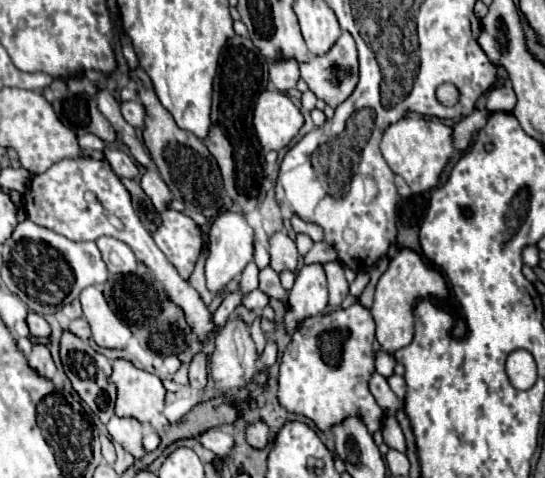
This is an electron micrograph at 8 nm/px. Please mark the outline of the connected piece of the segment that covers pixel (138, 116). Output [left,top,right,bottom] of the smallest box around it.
[122,100,146,128]

